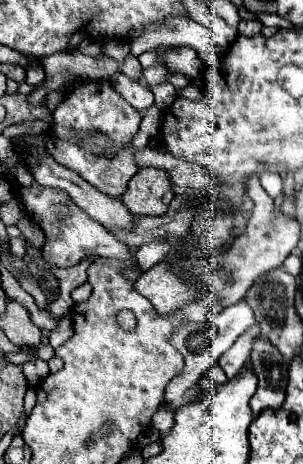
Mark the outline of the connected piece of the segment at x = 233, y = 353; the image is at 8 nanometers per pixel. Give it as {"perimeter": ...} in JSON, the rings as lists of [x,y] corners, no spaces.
{"perimeter":[[[252,326],[248,332],[244,332],[244,334],[240,336],[240,340],[236,340],[236,344],[232,344],[232,348],[228,348],[228,350],[220,356],[218,364],[220,364],[220,368],[226,372],[228,378],[236,378],[238,372],[244,368],[244,364],[246,364],[246,360],[248,360],[248,354],[250,354],[252,340],[254,340],[258,334],[260,334],[258,328]]]}

